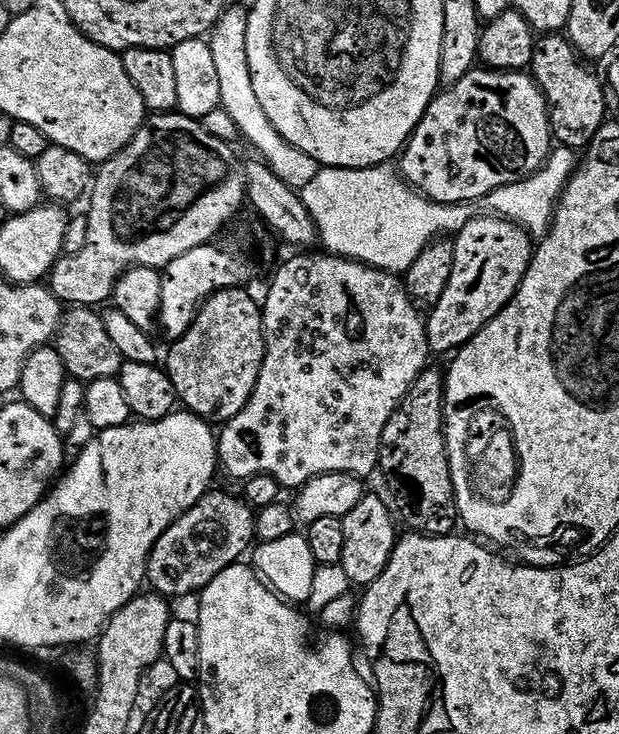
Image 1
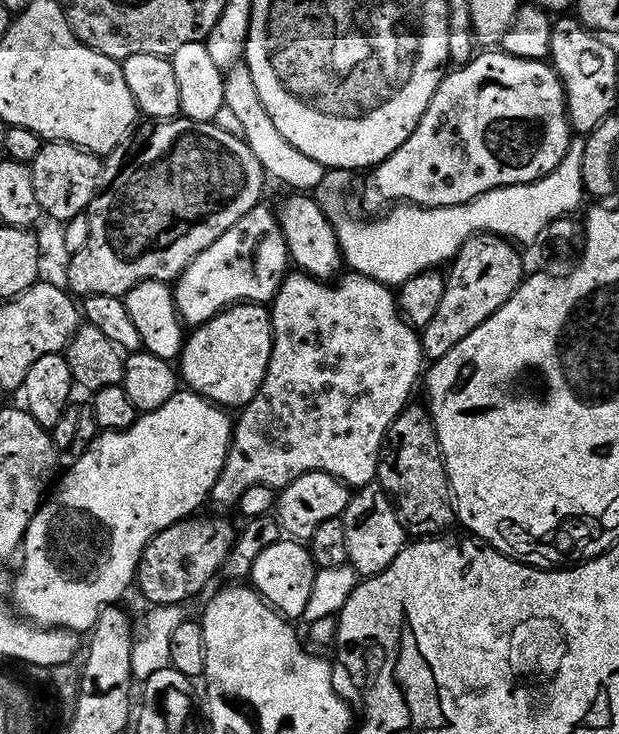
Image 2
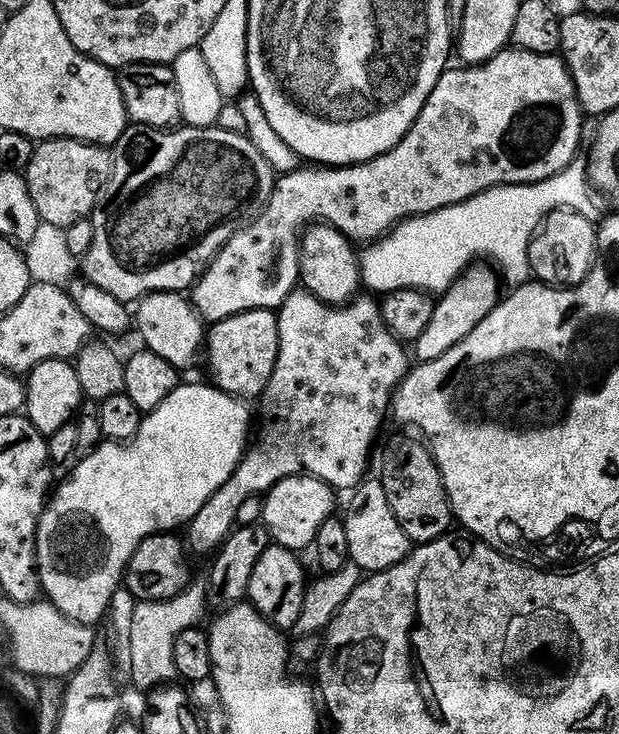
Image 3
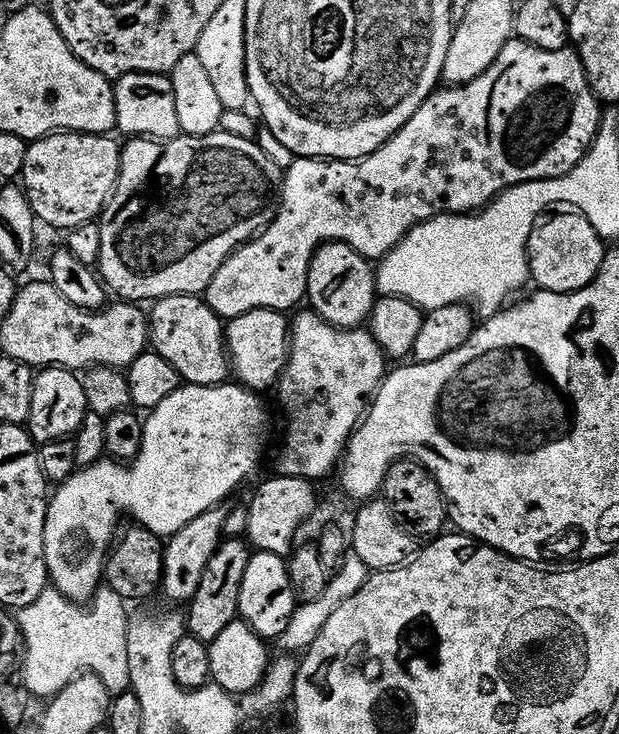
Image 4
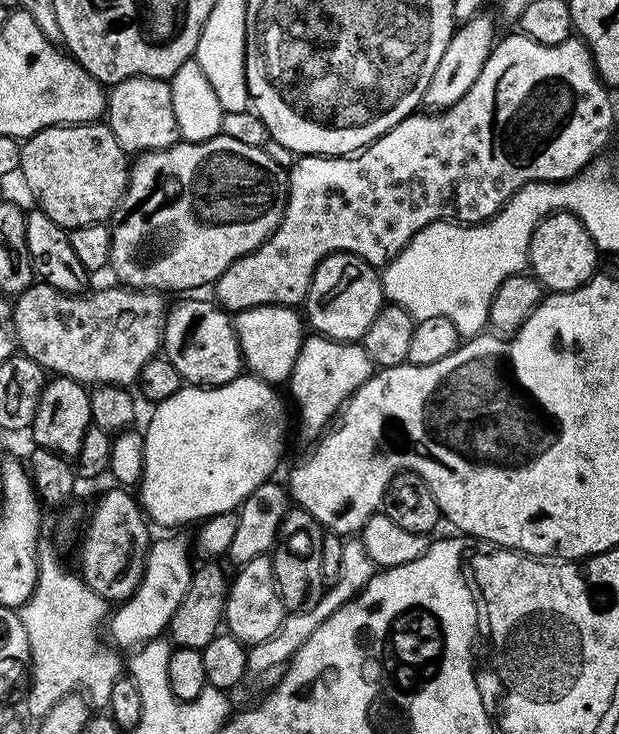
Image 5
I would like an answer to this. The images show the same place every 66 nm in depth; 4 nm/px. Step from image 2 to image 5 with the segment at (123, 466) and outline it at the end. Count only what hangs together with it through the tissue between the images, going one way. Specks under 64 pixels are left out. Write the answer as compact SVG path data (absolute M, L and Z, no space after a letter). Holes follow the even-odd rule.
M241 374L230 382L219 386L181 386L177 392L170 394L170 398L159 401L148 420L148 428L143 429L144 433L144 473L140 476L138 485L138 499L146 513L147 519L153 525L161 524L164 528L176 528L179 524L192 524L203 522L214 515L223 512L230 512L239 509L246 497L254 494L258 486L269 483L273 479L272 471L280 460L280 451L284 448L284 435L288 432L288 412L284 409L285 397L279 396L273 385L267 384L264 380L251 374Z

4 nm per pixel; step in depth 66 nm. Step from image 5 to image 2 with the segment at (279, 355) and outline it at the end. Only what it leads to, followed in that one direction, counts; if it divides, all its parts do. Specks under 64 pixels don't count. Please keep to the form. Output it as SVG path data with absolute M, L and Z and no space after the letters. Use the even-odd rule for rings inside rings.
M241 302L223 308L214 318L205 324L197 324L187 333L178 357L178 376L184 380L191 391L204 396L225 410L239 410L254 398L258 386L262 386L262 378L266 374L266 366L270 362L272 349L272 314L263 303Z

